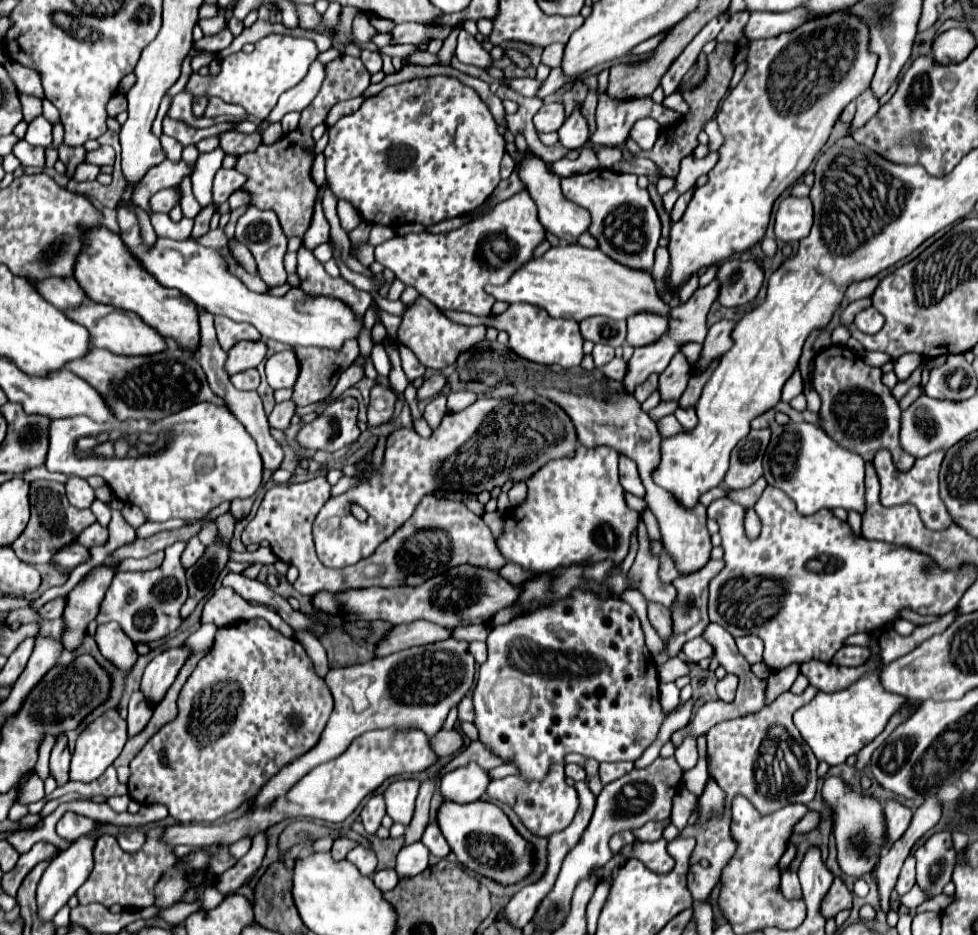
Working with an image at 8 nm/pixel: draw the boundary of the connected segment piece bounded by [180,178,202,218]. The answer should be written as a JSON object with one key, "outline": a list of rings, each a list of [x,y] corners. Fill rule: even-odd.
{"outline":[[[184,178],[184,180],[182,180],[182,184],[180,184],[180,188],[182,188],[182,200],[180,200],[182,212],[184,212],[184,216],[186,216],[186,218],[194,218],[194,216],[200,212],[200,208],[202,208],[202,206],[194,200],[190,178]]]}

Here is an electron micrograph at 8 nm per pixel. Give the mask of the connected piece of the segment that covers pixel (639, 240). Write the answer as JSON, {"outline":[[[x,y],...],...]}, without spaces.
{"outline":[[[598,168],[588,174],[562,178],[562,192],[568,200],[580,204],[592,214],[592,228],[598,228],[596,240],[604,254],[624,266],[646,270],[654,264],[654,250],[658,248],[662,224],[648,190],[638,188],[636,178],[636,174],[620,174]]]}

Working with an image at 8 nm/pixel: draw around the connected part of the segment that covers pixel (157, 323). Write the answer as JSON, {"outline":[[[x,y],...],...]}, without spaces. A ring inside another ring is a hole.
{"outline":[[[94,228],[88,232],[86,246],[76,262],[74,276],[82,290],[88,294],[90,300],[98,304],[112,304],[116,308],[130,310],[138,314],[148,326],[158,330],[166,340],[172,340],[182,350],[196,354],[200,346],[200,324],[198,324],[198,308],[184,296],[182,292],[164,288],[138,260],[134,260],[132,252],[124,248],[118,234],[110,232],[108,228]]]}

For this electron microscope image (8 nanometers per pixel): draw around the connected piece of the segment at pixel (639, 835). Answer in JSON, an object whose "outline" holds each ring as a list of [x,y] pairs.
{"outline":[[[670,818],[662,820],[662,822],[648,822],[640,830],[634,830],[634,836],[636,836],[636,840],[658,840],[658,838],[662,838],[664,828],[670,824],[672,824]]]}

